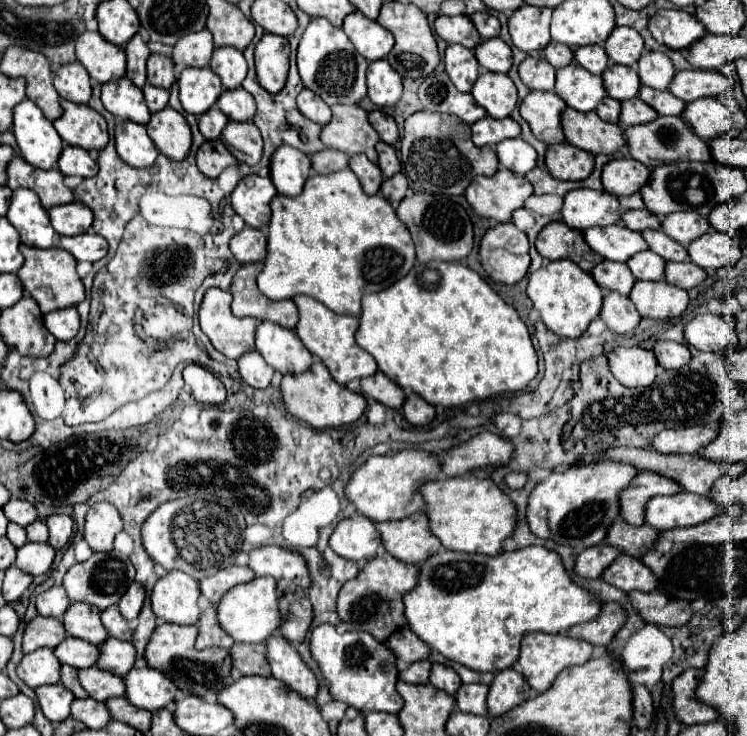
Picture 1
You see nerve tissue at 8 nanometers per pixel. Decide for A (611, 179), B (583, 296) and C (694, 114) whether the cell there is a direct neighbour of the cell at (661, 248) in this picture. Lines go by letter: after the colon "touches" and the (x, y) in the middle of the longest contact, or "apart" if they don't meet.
A: apart
B: apart
C: apart

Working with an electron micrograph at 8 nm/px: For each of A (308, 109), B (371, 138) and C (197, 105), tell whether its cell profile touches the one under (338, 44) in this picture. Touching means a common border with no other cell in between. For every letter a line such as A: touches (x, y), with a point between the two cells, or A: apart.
A: touches (317, 95)
B: touches (344, 104)
C: apart

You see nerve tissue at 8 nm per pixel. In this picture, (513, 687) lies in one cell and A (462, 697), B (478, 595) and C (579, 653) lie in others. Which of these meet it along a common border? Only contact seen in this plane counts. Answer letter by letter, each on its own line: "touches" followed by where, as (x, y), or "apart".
A: touches (486, 701)
B: touches (502, 669)
C: touches (527, 683)

